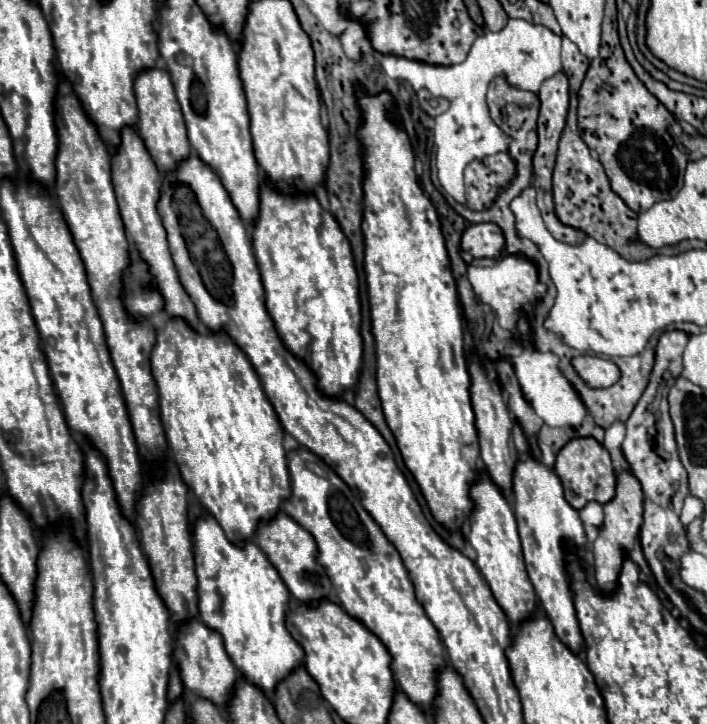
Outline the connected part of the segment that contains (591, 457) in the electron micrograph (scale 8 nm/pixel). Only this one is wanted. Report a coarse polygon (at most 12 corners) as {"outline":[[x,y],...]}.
{"outline":[[574,438],[556,456],[564,496],[576,510],[614,498],[608,450]]}

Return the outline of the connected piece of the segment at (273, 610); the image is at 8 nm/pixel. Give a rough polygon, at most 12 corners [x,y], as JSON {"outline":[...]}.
{"outline":[[194,522],[200,620],[266,694],[304,660],[254,540]]}

